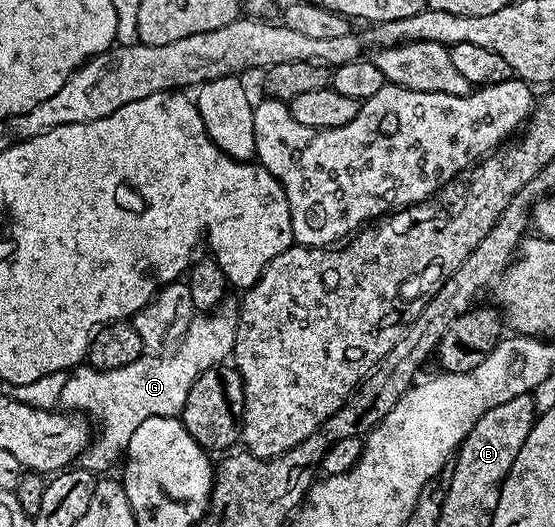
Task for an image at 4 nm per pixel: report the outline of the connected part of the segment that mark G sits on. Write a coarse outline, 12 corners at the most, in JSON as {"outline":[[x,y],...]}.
{"outline":[[237,314],[193,316],[179,345],[77,367],[60,405],[100,421],[78,458],[101,471],[151,417],[179,417],[232,357]]}

